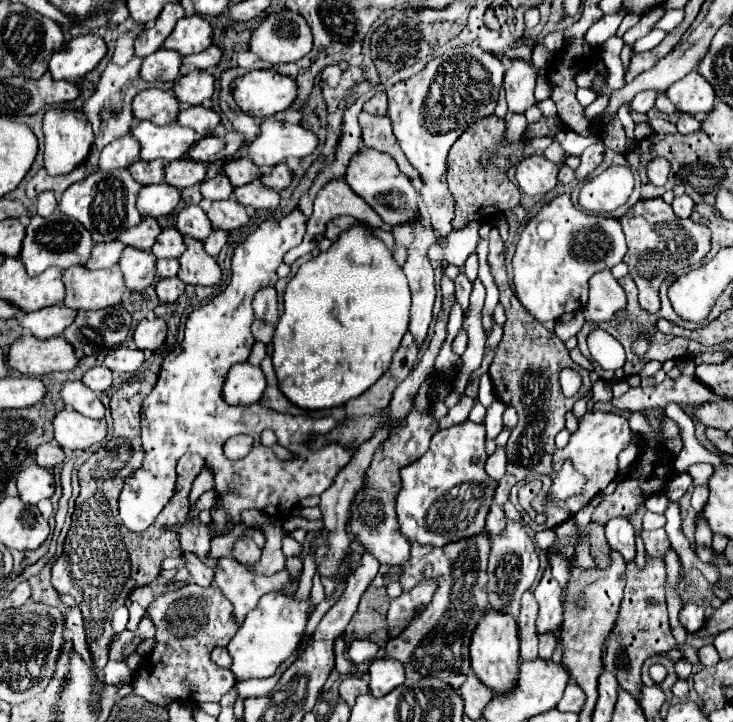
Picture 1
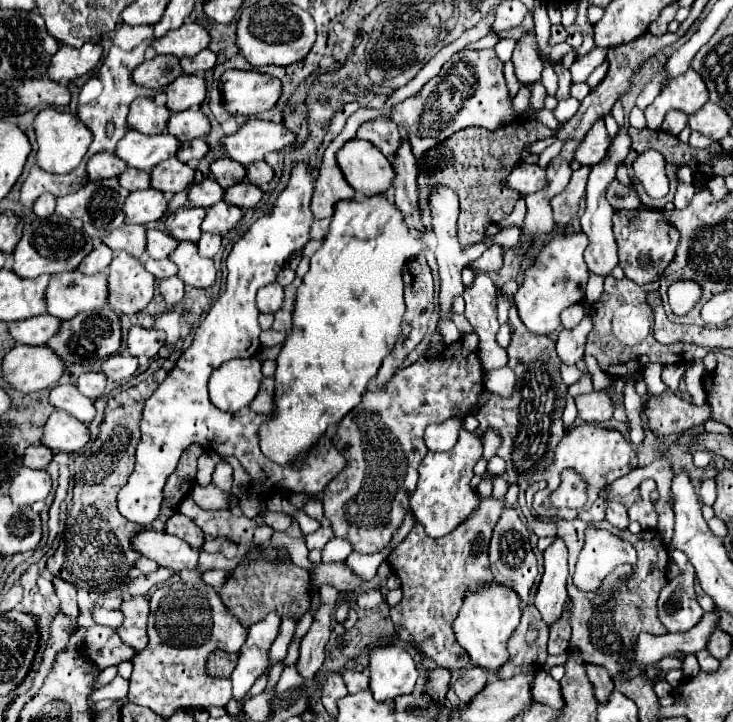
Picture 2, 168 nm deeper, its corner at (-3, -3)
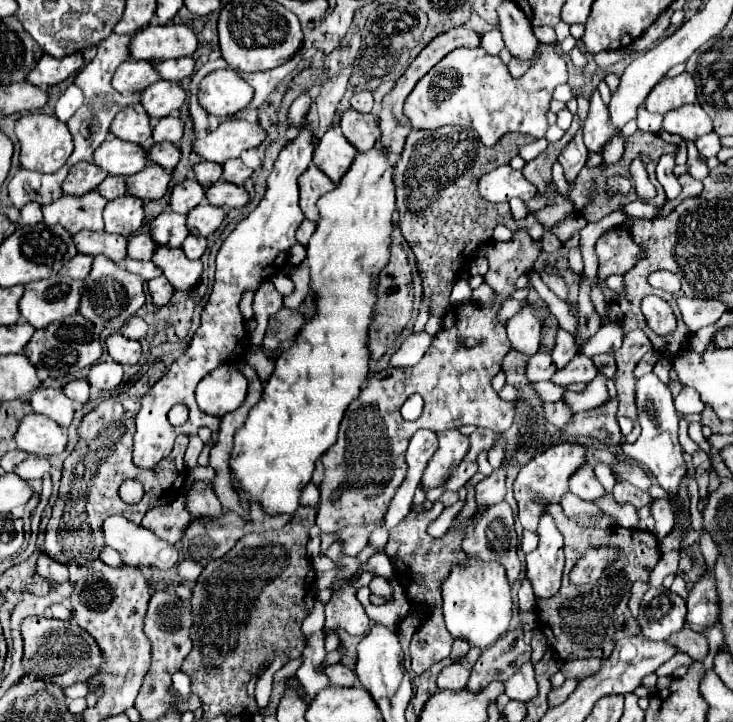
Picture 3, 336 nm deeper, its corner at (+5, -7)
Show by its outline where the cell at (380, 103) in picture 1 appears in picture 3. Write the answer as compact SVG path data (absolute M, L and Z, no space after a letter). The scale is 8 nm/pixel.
M368 90L356 92L350 99L350 105L352 105L352 109L360 113L370 113L374 105L373 95L370 95Z

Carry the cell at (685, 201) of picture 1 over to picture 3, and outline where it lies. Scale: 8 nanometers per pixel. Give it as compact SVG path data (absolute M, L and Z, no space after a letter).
M666 153L666 155L660 157L658 167L656 167L656 179L664 187L668 199L674 199L674 197L680 195L680 183L678 183L678 179L672 173L672 169L676 165L674 159L676 159L676 153Z

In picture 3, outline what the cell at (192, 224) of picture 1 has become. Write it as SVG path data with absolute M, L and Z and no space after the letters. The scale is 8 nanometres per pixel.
M162 211L158 217L152 219L150 233L158 245L180 247L182 241L188 237L186 215L180 215L174 211Z

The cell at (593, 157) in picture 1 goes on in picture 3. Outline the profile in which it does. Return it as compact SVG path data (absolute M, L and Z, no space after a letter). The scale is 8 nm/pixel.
M598 89L590 95L590 111L584 123L584 143L590 151L600 151L604 143L616 133L616 127L610 123L608 107L604 105Z

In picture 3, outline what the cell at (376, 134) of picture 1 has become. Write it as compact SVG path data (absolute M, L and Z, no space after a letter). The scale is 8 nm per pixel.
M348 109L340 115L340 129L344 137L358 149L358 151L368 151L374 147L380 127L374 115L364 115L354 109Z

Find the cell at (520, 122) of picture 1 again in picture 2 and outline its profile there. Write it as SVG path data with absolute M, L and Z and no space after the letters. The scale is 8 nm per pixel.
M520 87L520 91L514 97L512 105L514 105L514 111L516 113L526 113L530 109L530 91L526 87Z

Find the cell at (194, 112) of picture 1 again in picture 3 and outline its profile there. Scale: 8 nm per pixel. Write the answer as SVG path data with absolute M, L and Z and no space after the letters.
M162 117L156 125L154 125L154 131L152 131L152 139L158 143L158 141L168 141L168 143L178 143L182 139L182 121L178 117Z

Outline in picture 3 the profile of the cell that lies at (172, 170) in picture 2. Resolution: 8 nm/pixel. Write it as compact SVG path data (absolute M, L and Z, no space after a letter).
M150 165L150 167L144 167L142 171L138 171L136 175L126 177L126 187L128 187L130 195L134 195L142 201L160 199L166 195L166 191L170 187L170 173L158 165Z

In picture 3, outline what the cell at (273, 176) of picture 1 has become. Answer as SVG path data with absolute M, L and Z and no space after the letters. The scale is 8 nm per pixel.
M228 159L226 165L222 165L222 179L234 185L242 185L252 175L252 169L248 169L240 159Z

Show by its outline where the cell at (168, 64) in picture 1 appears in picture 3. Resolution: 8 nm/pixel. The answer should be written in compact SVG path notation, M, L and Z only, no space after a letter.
M124 61L116 73L114 73L114 81L112 87L118 93L134 93L134 91L144 91L148 85L156 83L160 77L154 69L152 63L144 63L144 61Z

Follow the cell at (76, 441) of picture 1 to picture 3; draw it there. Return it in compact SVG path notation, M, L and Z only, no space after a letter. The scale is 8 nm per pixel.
M36 413L26 415L26 419L20 421L20 427L14 439L18 449L40 457L58 455L68 445L68 437L64 429L60 429L52 419Z

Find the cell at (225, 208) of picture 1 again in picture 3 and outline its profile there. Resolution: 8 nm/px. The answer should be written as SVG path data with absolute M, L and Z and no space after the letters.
M200 203L188 213L188 231L196 237L210 237L222 223L226 213L220 207L214 207L210 203Z

